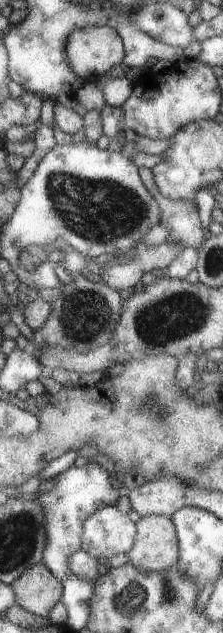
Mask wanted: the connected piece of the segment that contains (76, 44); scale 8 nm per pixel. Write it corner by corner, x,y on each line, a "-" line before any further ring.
103,26
85,27
77,29
67,39
67,63
79,77
98,77
109,71
111,67
122,64
125,56
123,51
122,38
113,28

